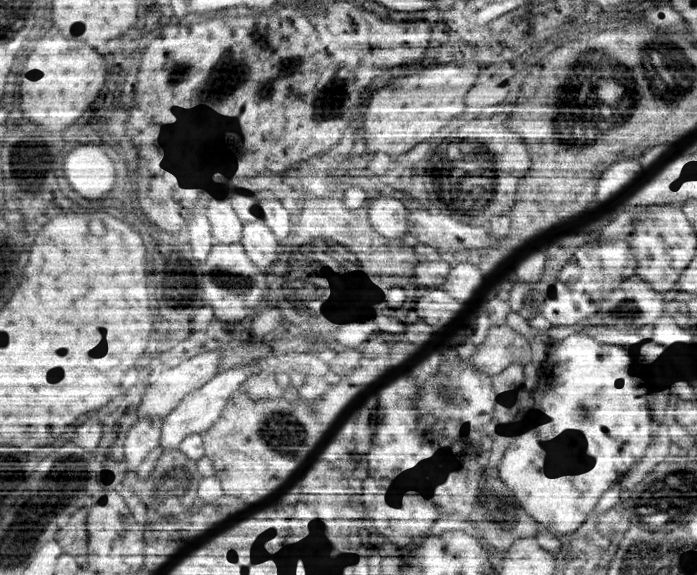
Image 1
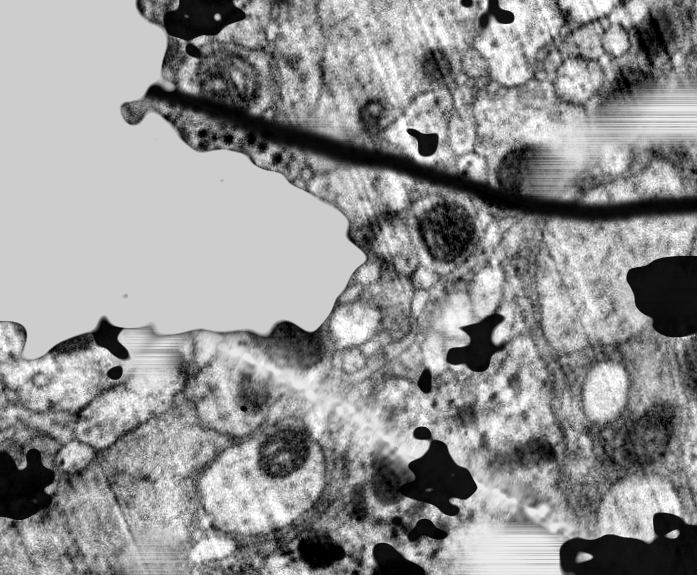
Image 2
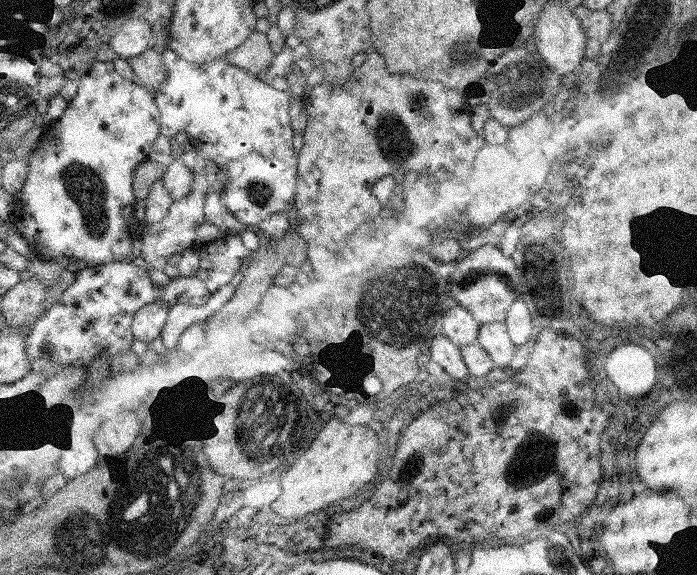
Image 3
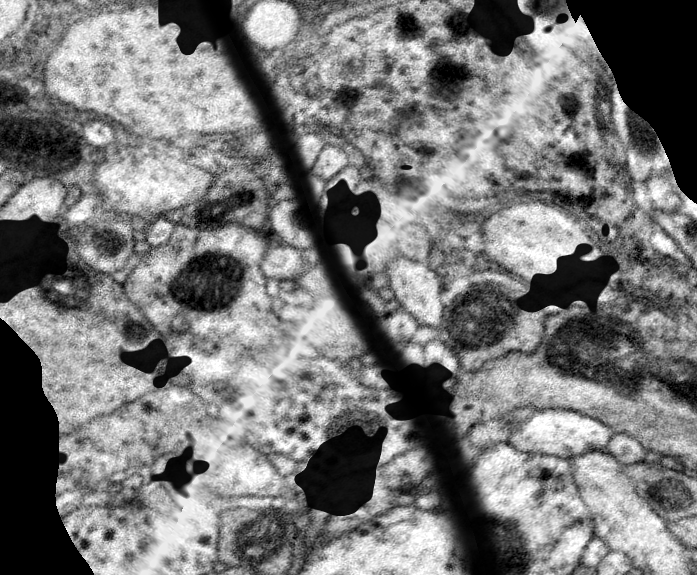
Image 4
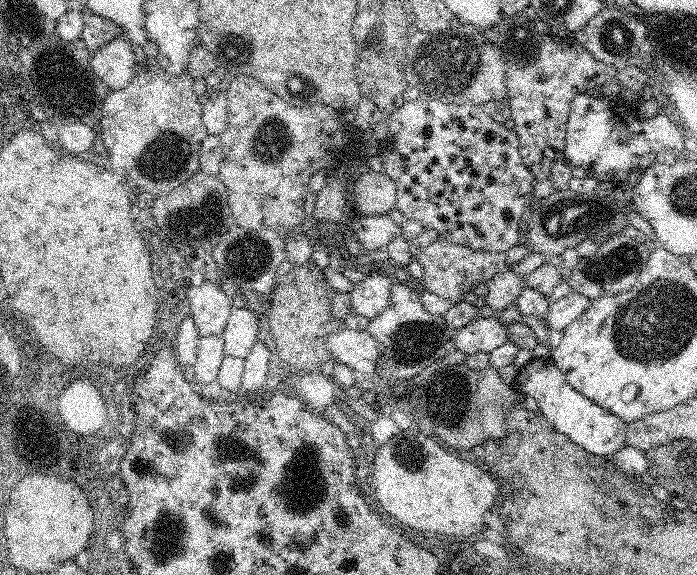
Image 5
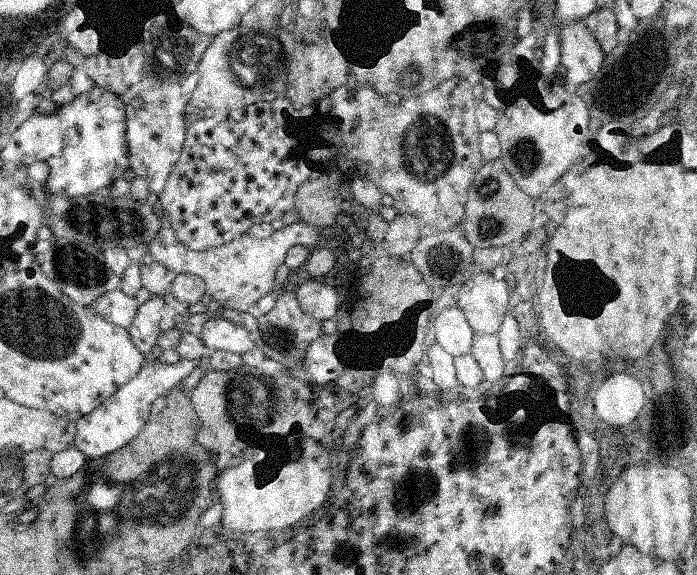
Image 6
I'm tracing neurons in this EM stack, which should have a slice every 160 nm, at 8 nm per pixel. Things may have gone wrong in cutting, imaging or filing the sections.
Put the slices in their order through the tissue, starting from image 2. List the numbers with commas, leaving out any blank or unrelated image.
2, 5, 6, 4, 1, 3

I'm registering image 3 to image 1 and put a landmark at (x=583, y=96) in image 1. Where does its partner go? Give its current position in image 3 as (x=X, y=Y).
(x=156, y=508)

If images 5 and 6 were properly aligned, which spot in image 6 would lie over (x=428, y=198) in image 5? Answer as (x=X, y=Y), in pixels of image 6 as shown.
(x=268, y=198)

